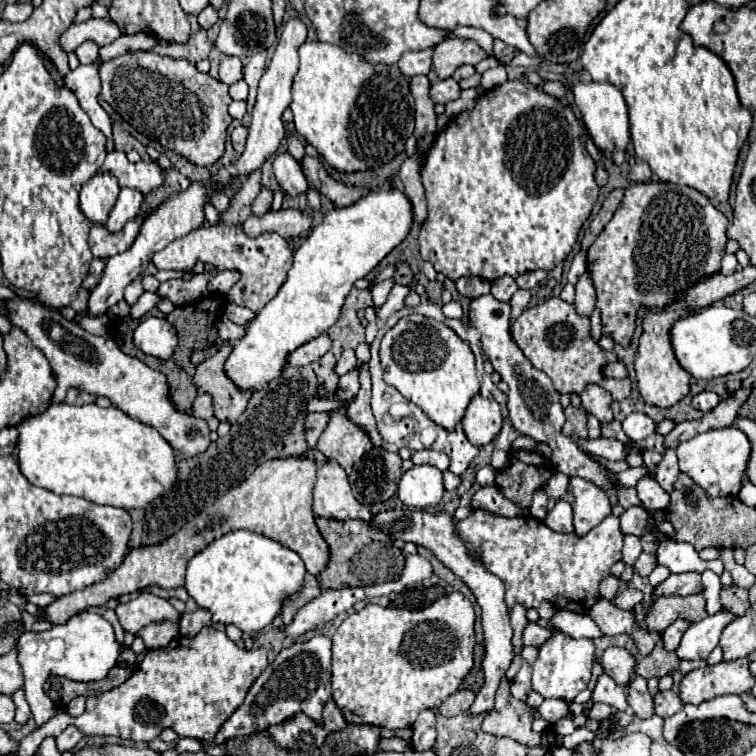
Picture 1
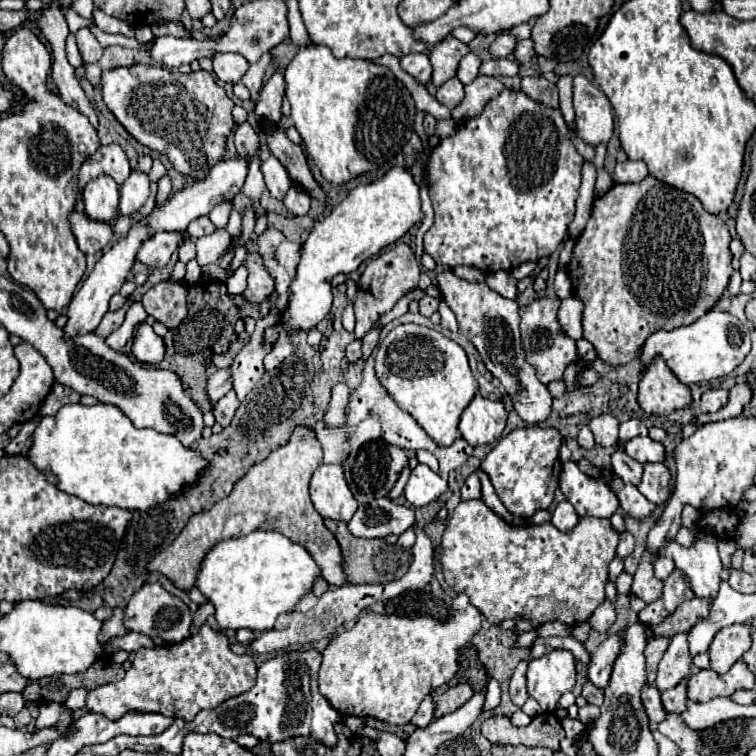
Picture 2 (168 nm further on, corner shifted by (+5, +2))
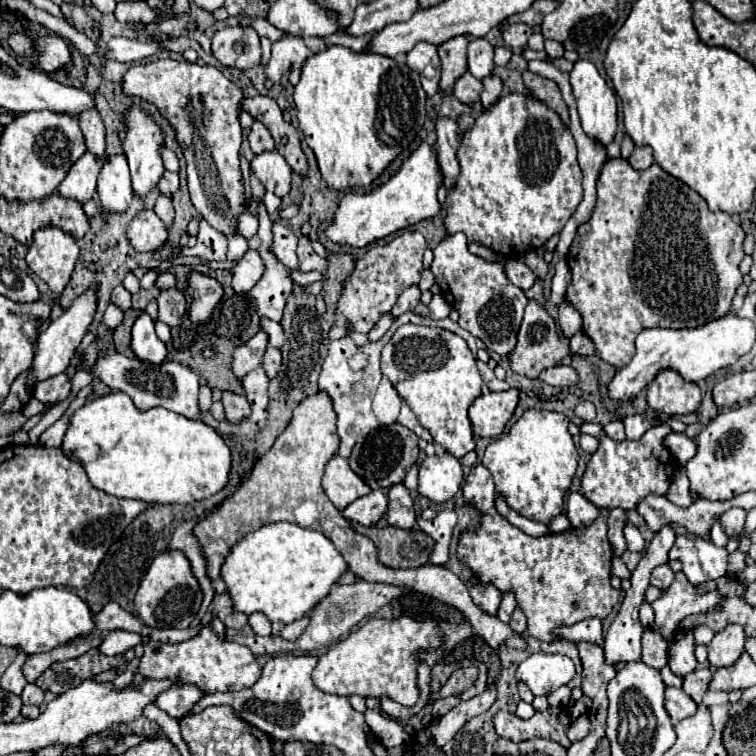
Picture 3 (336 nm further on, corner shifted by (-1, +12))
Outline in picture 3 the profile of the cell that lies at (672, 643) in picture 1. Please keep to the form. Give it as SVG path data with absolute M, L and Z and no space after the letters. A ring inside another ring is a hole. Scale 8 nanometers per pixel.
M644 630L642 634L642 662L660 670L668 662L668 642L656 630Z

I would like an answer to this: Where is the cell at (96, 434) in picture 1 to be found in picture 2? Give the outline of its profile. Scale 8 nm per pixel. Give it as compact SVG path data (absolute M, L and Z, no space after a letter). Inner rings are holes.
M112 404L62 406L54 416L40 416L30 440L32 446L26 458L36 466L38 472L46 476L50 484L66 494L86 500L88 504L104 504L124 510L148 510L150 506L162 504L186 484L196 482L202 468L206 468L206 460L202 460L196 450L184 448L176 436L160 434L152 428L138 430L130 418Z

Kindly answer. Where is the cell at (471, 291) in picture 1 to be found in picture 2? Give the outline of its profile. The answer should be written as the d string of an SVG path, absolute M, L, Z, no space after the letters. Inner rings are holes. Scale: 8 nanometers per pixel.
M456 266L454 274L466 282L484 282L486 274L474 266Z

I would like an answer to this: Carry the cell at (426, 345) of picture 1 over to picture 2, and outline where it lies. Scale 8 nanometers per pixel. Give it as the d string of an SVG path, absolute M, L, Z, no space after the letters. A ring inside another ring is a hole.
M400 324L378 346L376 374L396 404L412 414L438 446L450 446L460 436L460 414L478 390L478 382L470 372L466 352L460 344L434 328Z

